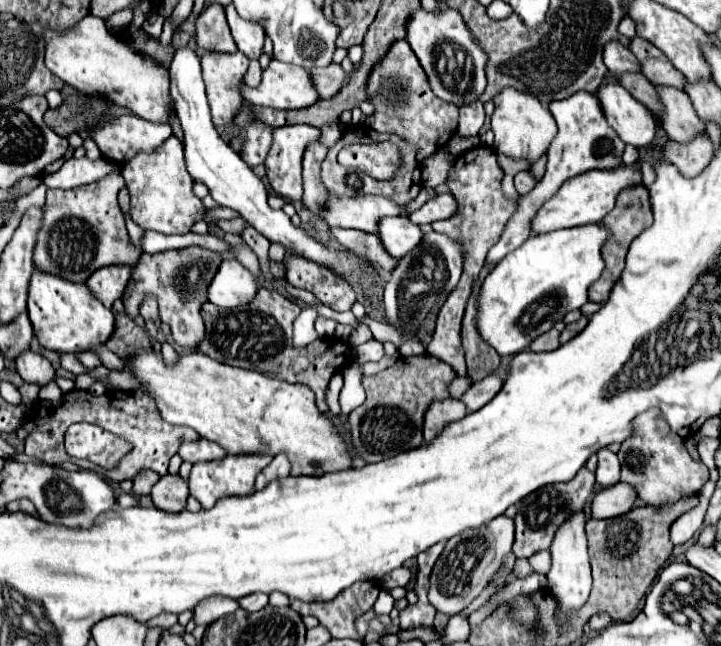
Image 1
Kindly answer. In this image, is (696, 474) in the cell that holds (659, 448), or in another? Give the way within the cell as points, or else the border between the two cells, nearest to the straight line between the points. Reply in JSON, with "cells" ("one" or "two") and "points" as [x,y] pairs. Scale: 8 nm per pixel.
{"cells":"one","points":[[670,449]]}

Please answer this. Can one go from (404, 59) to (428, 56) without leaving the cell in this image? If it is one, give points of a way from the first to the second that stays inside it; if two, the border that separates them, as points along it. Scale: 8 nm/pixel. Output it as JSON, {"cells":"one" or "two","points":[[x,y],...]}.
{"cells":"two","points":[[405,39],[410,44],[422,69],[424,69],[425,74],[428,76],[429,86],[432,88],[433,94],[445,102],[459,106]]}

